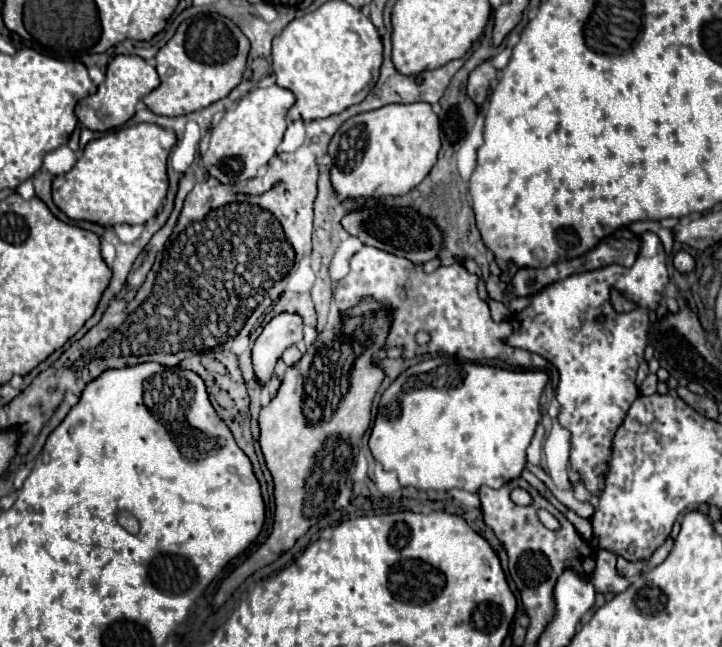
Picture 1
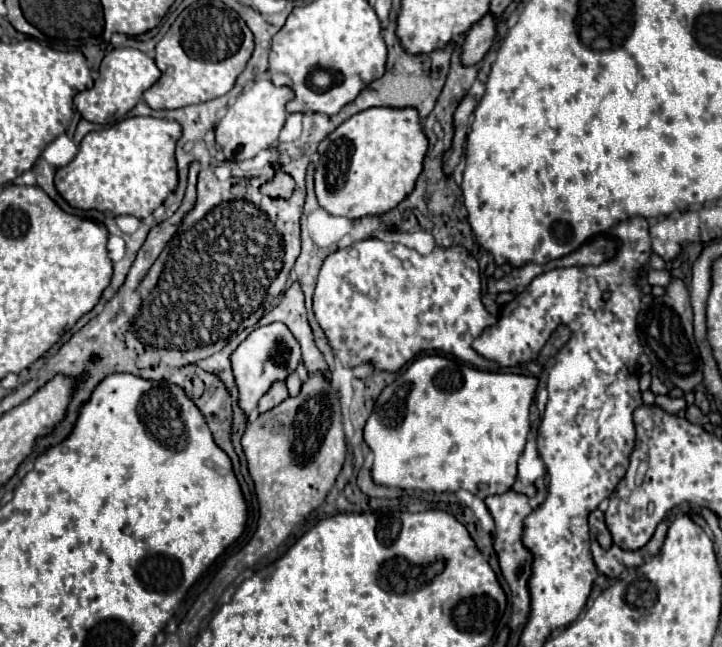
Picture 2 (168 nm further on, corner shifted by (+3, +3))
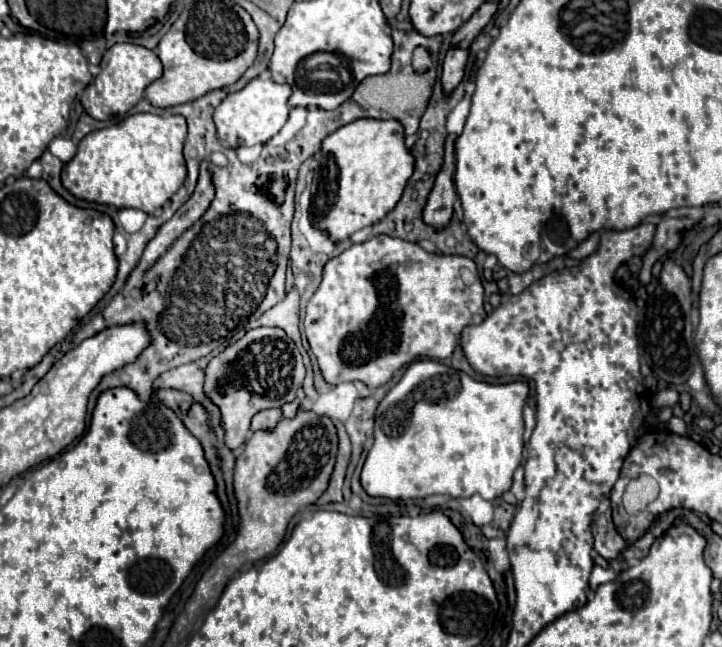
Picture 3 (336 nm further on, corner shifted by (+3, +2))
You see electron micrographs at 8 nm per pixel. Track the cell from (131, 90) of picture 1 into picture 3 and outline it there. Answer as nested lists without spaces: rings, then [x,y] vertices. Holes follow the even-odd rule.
[[[115,44],[111,46],[101,60],[101,74],[95,78],[95,84],[91,84],[83,96],[81,96],[81,104],[85,108],[85,112],[89,116],[93,116],[95,120],[111,120],[113,116],[123,116],[127,114],[141,98],[145,88],[161,78],[161,60],[157,58],[157,54],[153,50],[147,50],[143,46],[137,44]]]

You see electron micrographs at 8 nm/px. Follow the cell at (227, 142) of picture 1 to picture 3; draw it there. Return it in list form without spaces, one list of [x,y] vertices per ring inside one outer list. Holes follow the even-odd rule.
[[[253,78],[245,88],[231,92],[223,98],[223,102],[217,106],[213,120],[217,126],[217,136],[229,146],[255,146],[255,144],[265,144],[269,138],[273,138],[283,124],[287,122],[289,116],[289,100],[291,96],[291,86],[289,84],[277,84],[273,80],[261,80]]]

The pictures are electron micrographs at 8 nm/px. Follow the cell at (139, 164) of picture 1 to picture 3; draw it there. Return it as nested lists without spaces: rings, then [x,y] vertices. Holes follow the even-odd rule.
[[[131,114],[115,126],[89,132],[79,142],[73,160],[61,172],[61,182],[77,198],[117,208],[137,208],[153,214],[181,188],[187,178],[183,158],[185,136],[187,124],[179,114]]]

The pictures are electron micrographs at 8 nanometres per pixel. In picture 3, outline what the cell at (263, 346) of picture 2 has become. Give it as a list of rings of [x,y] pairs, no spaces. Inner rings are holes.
[[[253,328],[249,330],[241,340],[227,346],[223,352],[219,352],[205,368],[205,384],[203,390],[207,398],[219,408],[221,412],[221,426],[225,430],[225,446],[229,450],[237,450],[245,438],[249,436],[249,424],[251,418],[257,412],[269,410],[269,408],[281,408],[287,402],[295,400],[295,392],[301,386],[305,378],[305,366],[301,360],[301,352],[293,344],[293,340],[281,330],[281,328]]]

